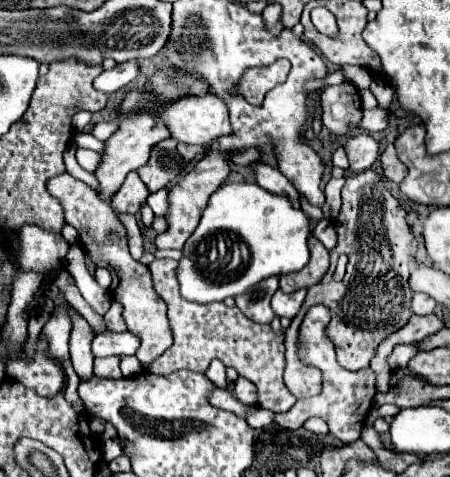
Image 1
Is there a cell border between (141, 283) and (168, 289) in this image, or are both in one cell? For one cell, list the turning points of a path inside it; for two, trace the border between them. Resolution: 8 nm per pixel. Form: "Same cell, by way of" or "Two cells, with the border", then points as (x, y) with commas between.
Two cells, with the border (144, 366), (151, 364), (173, 344), (172, 332), (170, 332), (167, 317), (167, 304), (155, 291), (153, 278), (148, 266)

